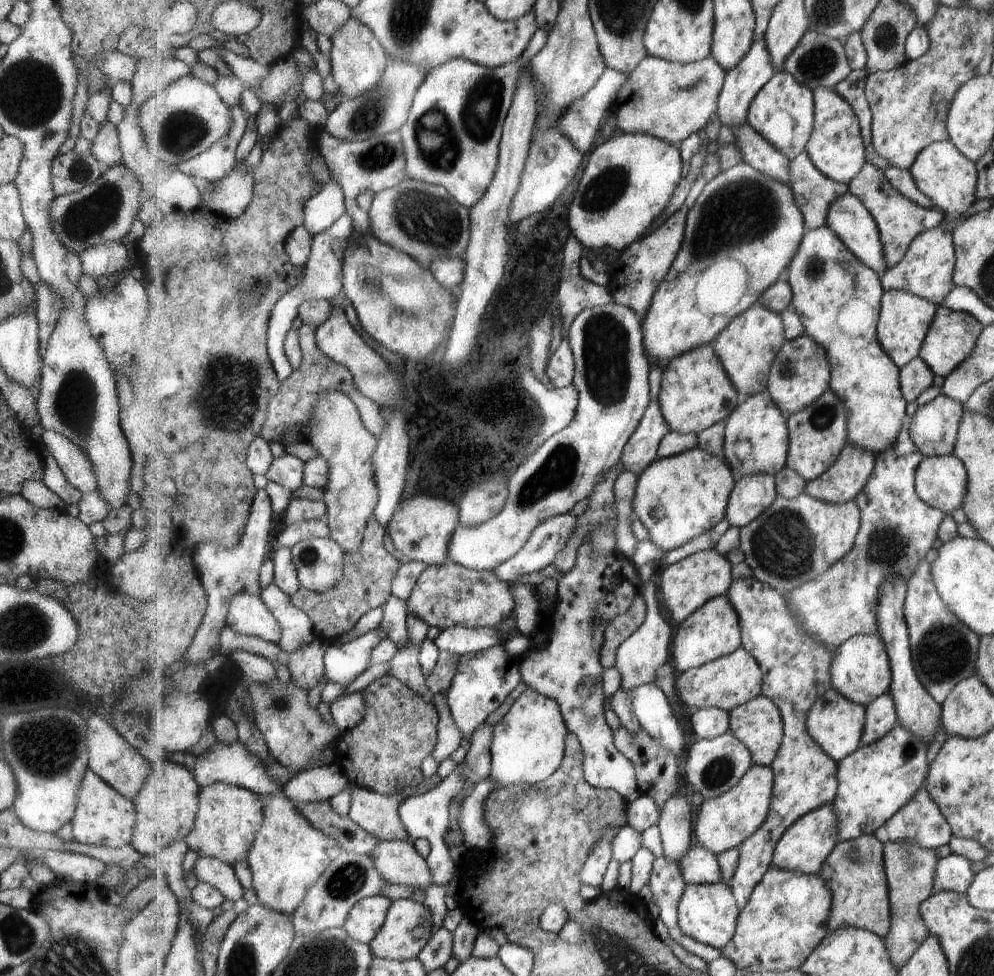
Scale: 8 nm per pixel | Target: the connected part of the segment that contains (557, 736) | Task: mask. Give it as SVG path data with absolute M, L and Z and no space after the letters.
M527 687L503 720L494 726L491 775L496 780L496 788L537 784L553 776L564 761L566 736L569 733L559 703Z

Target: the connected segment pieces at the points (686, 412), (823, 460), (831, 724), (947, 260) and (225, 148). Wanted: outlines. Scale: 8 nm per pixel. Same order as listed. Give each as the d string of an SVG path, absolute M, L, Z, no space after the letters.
M713 344L693 349L670 360L662 372L662 389L658 401L670 430L679 434L698 435L718 422L727 420L742 399L727 376Z
M829 391L814 405L787 418L791 451L786 466L798 472L807 482L814 481L838 461L847 446L847 410L834 391Z
M829 689L813 705L808 714L807 730L811 738L822 746L838 763L850 754L856 753L862 747L861 737L866 725L867 707L851 702L835 689Z
M961 220L950 221L946 225L941 224L937 228L919 234L910 244L907 254L900 264L881 275L884 290L907 291L940 307L950 290L955 287L953 281L954 245L950 234L957 222L961 222Z
M230 107L232 125L220 141L199 156L185 160L176 166L183 174L205 179L210 183L220 181L233 170L235 153L246 134L247 113L241 107Z

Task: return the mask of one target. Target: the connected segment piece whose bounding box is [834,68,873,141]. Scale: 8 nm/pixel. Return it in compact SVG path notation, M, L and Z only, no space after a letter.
M855 69L849 78L843 80L834 89L854 108L860 122L862 137L869 141L872 136L872 110L866 97L866 82L870 72Z

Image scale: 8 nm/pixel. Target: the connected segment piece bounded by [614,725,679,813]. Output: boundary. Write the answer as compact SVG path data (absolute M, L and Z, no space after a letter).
M623 725L621 728L618 728L617 730L614 730L614 743L616 744L616 747L635 765L638 774L639 788L642 790L642 794L652 796L660 806L662 813L664 804L667 802L667 800L669 800L671 795L677 793L677 788L679 788L679 762L677 762L677 758L675 757L676 754L670 748L667 748L659 739L652 737L651 734L647 732L647 730L641 729L638 733L632 733L625 725Z

